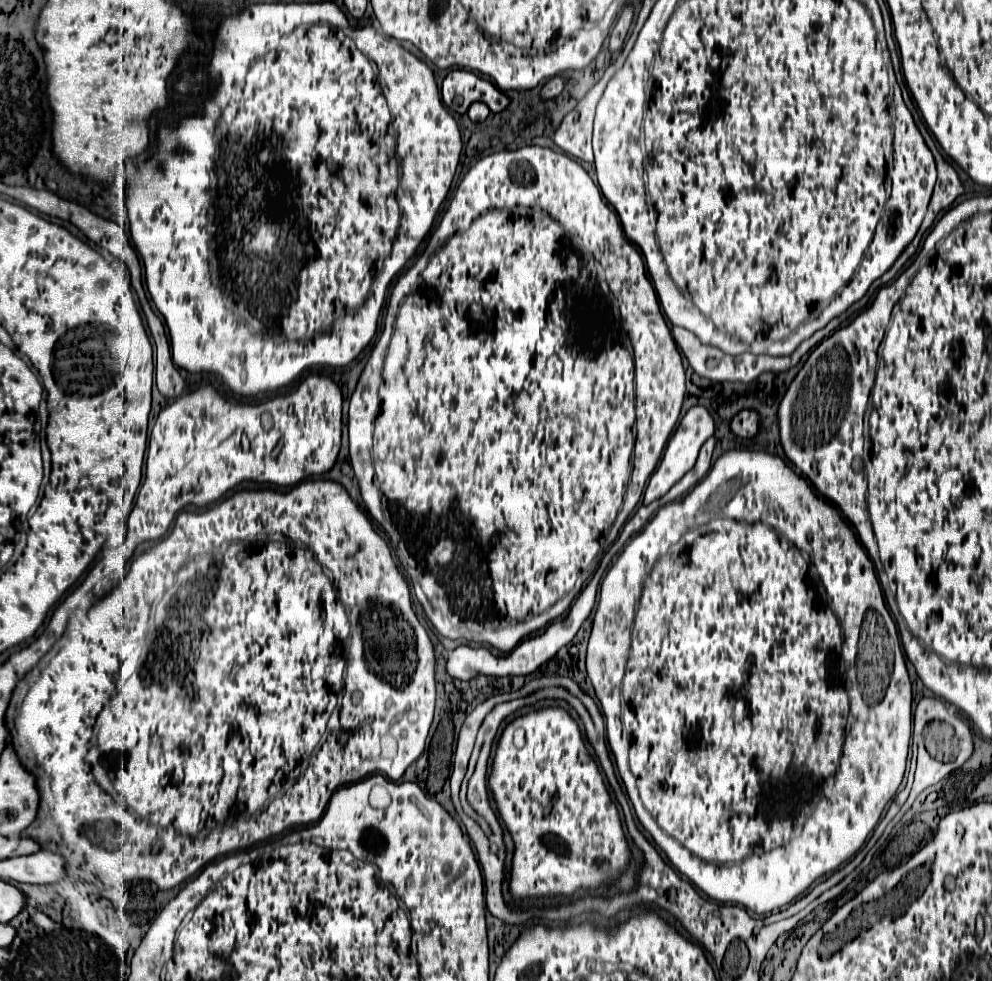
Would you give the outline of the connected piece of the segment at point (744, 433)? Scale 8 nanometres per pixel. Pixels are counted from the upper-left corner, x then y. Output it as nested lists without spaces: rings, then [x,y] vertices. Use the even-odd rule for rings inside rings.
[[[742,410],[734,416],[730,428],[740,438],[754,438],[760,428],[760,414],[756,410]]]

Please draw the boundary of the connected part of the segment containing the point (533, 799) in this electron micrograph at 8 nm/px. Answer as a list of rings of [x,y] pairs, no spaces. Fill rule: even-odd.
[[[542,708],[542,710],[536,710],[536,712],[530,712],[530,714],[526,714],[526,716],[522,716],[522,718],[516,718],[512,724],[508,724],[506,726],[506,730],[504,730],[504,734],[502,734],[502,738],[500,738],[500,744],[498,744],[498,750],[496,750],[496,758],[494,758],[494,768],[492,768],[492,774],[490,774],[490,780],[486,780],[486,774],[488,774],[488,762],[490,762],[490,750],[492,750],[492,744],[484,744],[484,740],[486,740],[486,732],[480,728],[478,730],[478,738],[476,738],[476,746],[474,746],[474,752],[472,752],[472,758],[470,758],[470,766],[468,766],[466,771],[466,776],[462,781],[460,794],[464,792],[464,800],[468,802],[470,800],[470,804],[474,806],[474,810],[478,812],[478,814],[482,814],[484,818],[486,818],[486,822],[490,824],[492,835],[489,838],[492,838],[492,842],[496,842],[496,836],[494,834],[498,834],[498,832],[502,832],[502,842],[503,842],[503,827],[499,824],[498,814],[500,814],[500,818],[504,820],[504,826],[510,830],[510,834],[512,834],[512,840],[514,840],[514,844],[516,844],[516,852],[514,852],[514,860],[512,860],[512,880],[510,880],[510,892],[512,892],[512,896],[514,898],[528,898],[528,896],[554,896],[554,894],[574,894],[574,892],[578,892],[580,888],[584,888],[584,890],[592,890],[592,888],[598,888],[598,884],[606,884],[606,882],[612,882],[614,878],[618,878],[618,874],[622,872],[622,868],[626,866],[626,862],[628,862],[628,842],[626,842],[626,836],[624,836],[624,832],[622,832],[622,826],[620,826],[620,816],[618,816],[617,803],[612,802],[612,798],[610,798],[610,794],[608,794],[608,790],[606,790],[606,786],[604,786],[604,778],[603,774],[600,770],[599,764],[594,762],[594,758],[588,754],[587,746],[584,744],[584,738],[582,738],[582,734],[580,734],[580,730],[578,730],[578,726],[576,726],[576,722],[570,718],[570,714],[568,712],[564,712],[562,708]],[[488,784],[490,784],[490,788],[492,788],[492,792],[494,792],[494,800],[496,800],[496,808],[498,808],[498,814],[496,814],[496,810],[492,808],[492,802],[490,802],[490,796],[488,796]]]

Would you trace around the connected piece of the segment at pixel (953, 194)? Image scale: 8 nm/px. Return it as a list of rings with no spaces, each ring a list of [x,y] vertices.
[[[908,106],[910,112],[914,114],[914,120],[916,120],[916,126],[920,128],[928,148],[932,150],[934,158],[936,158],[936,166],[938,166],[938,182],[936,182],[936,188],[934,188],[934,194],[932,194],[932,200],[930,200],[930,206],[928,206],[928,212],[926,212],[926,218],[924,218],[924,224],[922,224],[922,234],[928,230],[928,226],[932,226],[932,222],[938,218],[940,212],[948,210],[952,206],[952,202],[964,194],[964,186],[958,178],[958,172],[944,160],[938,144],[936,144],[936,138],[934,134],[928,130],[926,122],[922,120],[922,114],[916,106]]]

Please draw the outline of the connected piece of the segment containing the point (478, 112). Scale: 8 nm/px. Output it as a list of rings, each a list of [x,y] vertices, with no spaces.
[[[474,102],[474,104],[468,108],[468,116],[470,116],[472,122],[482,122],[482,120],[488,118],[488,114],[490,114],[490,110],[486,108],[484,102]]]

